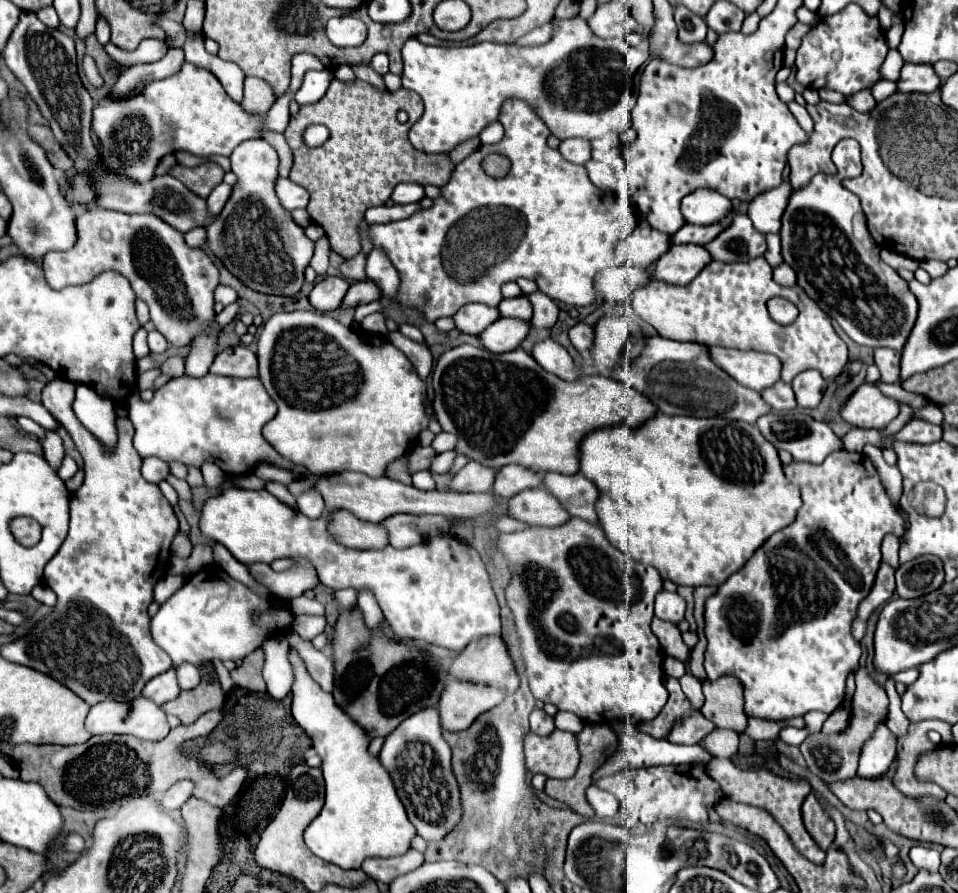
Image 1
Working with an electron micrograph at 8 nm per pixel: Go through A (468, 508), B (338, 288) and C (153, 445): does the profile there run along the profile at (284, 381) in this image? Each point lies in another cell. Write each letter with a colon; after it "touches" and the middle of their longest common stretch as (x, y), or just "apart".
A: touches (338, 472)
B: touches (320, 311)
C: touches (268, 421)

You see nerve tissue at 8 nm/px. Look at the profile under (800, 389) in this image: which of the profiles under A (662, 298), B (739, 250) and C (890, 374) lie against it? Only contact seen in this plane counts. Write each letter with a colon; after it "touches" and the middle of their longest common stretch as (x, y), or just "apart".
A: touches (809, 369)
B: apart
C: apart

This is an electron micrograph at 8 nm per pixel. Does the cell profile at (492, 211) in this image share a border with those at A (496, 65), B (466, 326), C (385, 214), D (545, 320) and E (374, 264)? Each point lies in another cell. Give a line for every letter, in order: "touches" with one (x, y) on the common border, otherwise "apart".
A: touches (530, 107)
B: touches (474, 302)
C: touches (396, 220)
D: touches (546, 295)
E: touches (394, 269)

